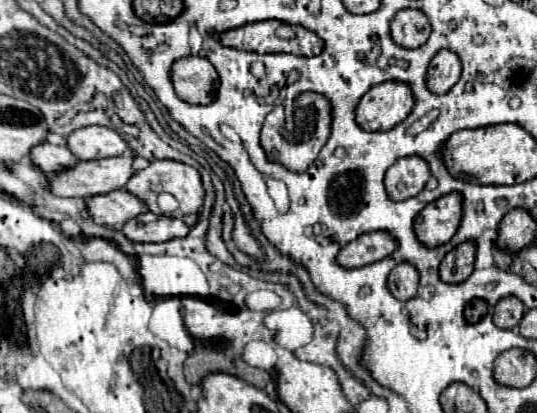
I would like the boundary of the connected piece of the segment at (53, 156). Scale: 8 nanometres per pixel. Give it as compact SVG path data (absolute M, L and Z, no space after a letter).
M41 141L31 149L29 159L33 165L37 165L43 173L57 173L77 163L73 153L65 145L51 145L49 141Z

